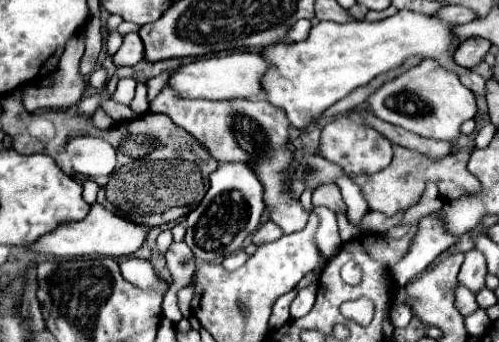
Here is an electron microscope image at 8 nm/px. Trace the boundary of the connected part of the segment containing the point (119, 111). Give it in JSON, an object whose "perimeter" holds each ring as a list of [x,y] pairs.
{"perimeter":[[[112,99],[102,101],[100,107],[116,122],[121,123],[136,117],[129,106],[119,104]]]}

